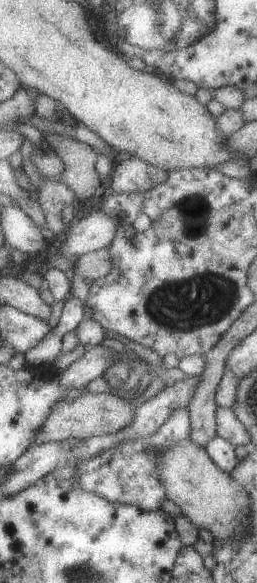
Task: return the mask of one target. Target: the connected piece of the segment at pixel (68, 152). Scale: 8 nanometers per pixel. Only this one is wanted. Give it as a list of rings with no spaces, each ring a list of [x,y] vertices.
[[[47,135],[47,144],[58,151],[65,164],[61,180],[76,191],[80,200],[92,199],[105,183],[98,171],[100,152],[88,143],[76,141],[66,135]]]

